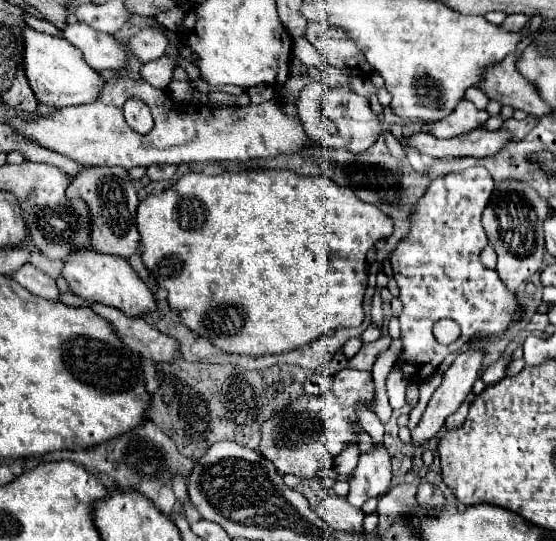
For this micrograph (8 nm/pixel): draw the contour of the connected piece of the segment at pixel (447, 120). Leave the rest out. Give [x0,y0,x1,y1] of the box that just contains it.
[421,99,489,137]

